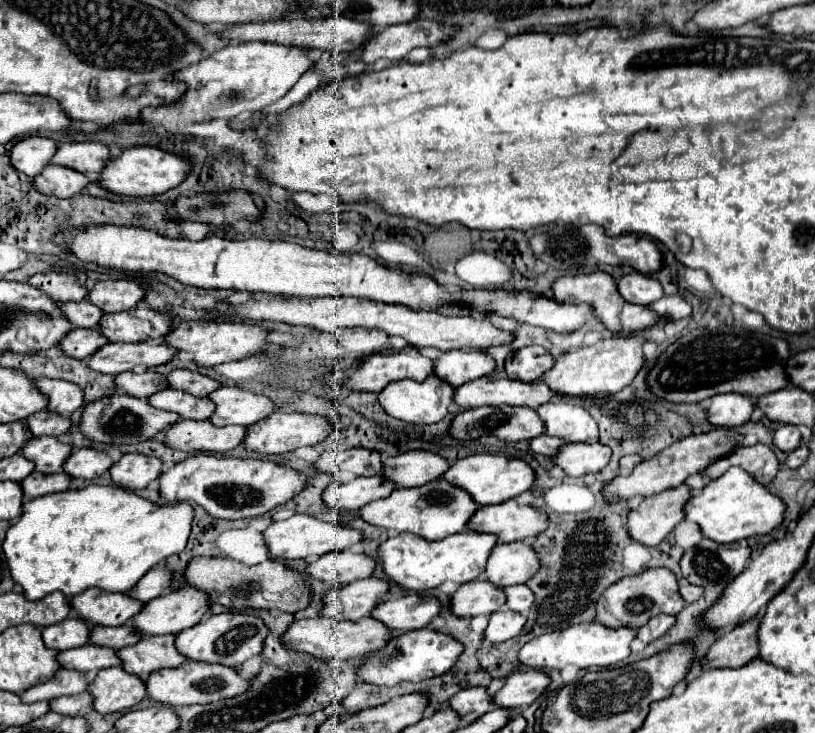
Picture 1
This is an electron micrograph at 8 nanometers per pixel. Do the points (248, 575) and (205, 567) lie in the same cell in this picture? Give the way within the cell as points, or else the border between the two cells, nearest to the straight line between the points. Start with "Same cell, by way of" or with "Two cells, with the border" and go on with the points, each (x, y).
Same cell, by way of (227, 574)

